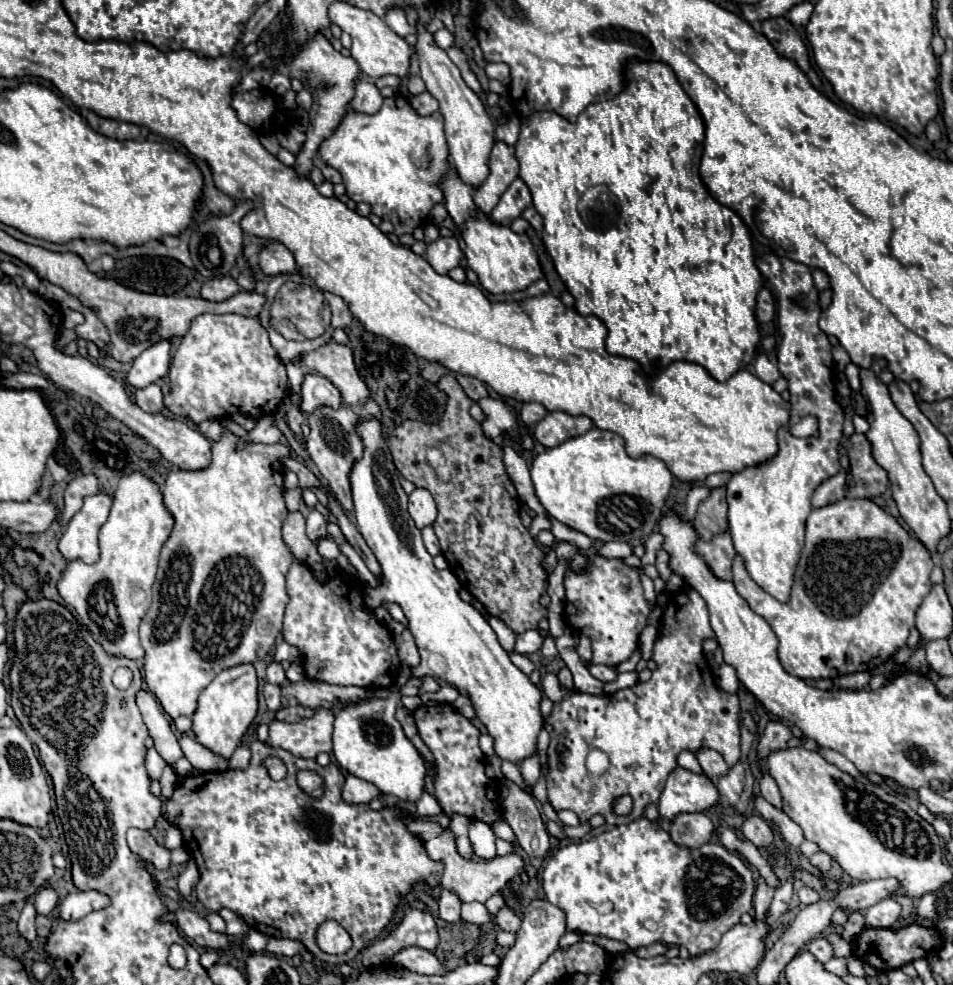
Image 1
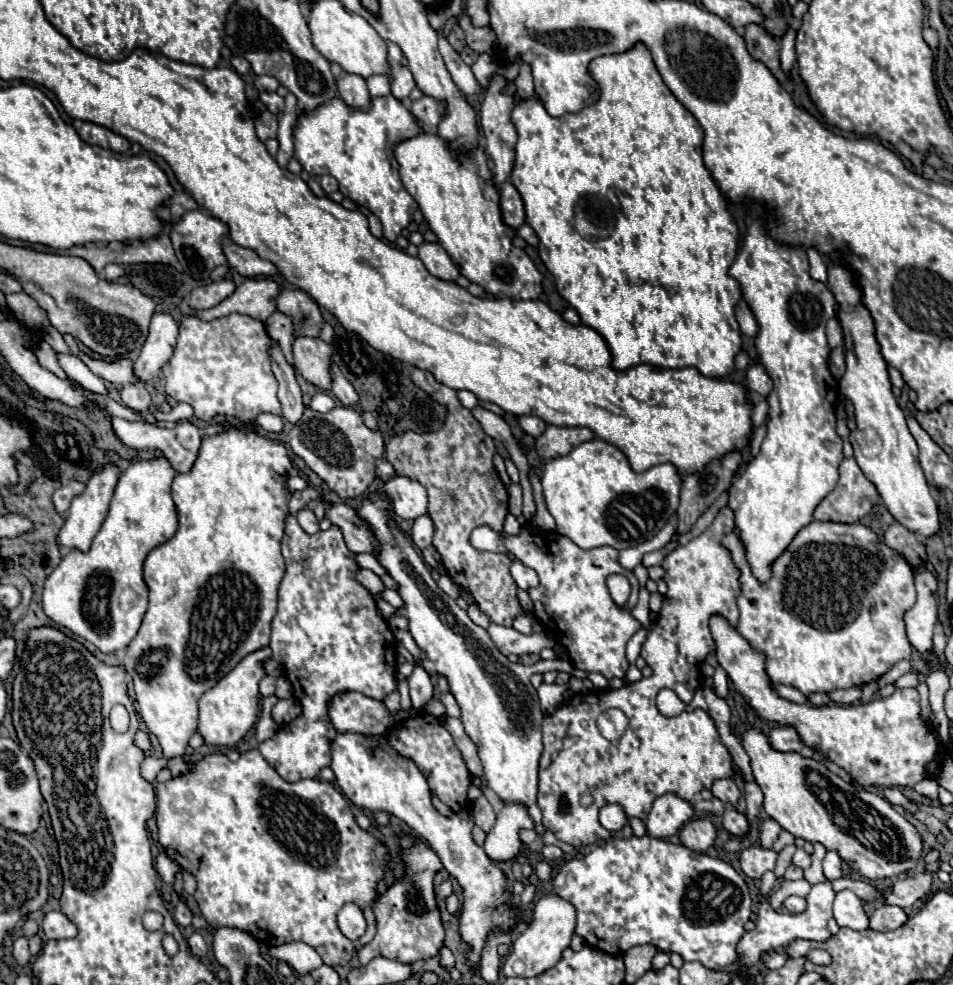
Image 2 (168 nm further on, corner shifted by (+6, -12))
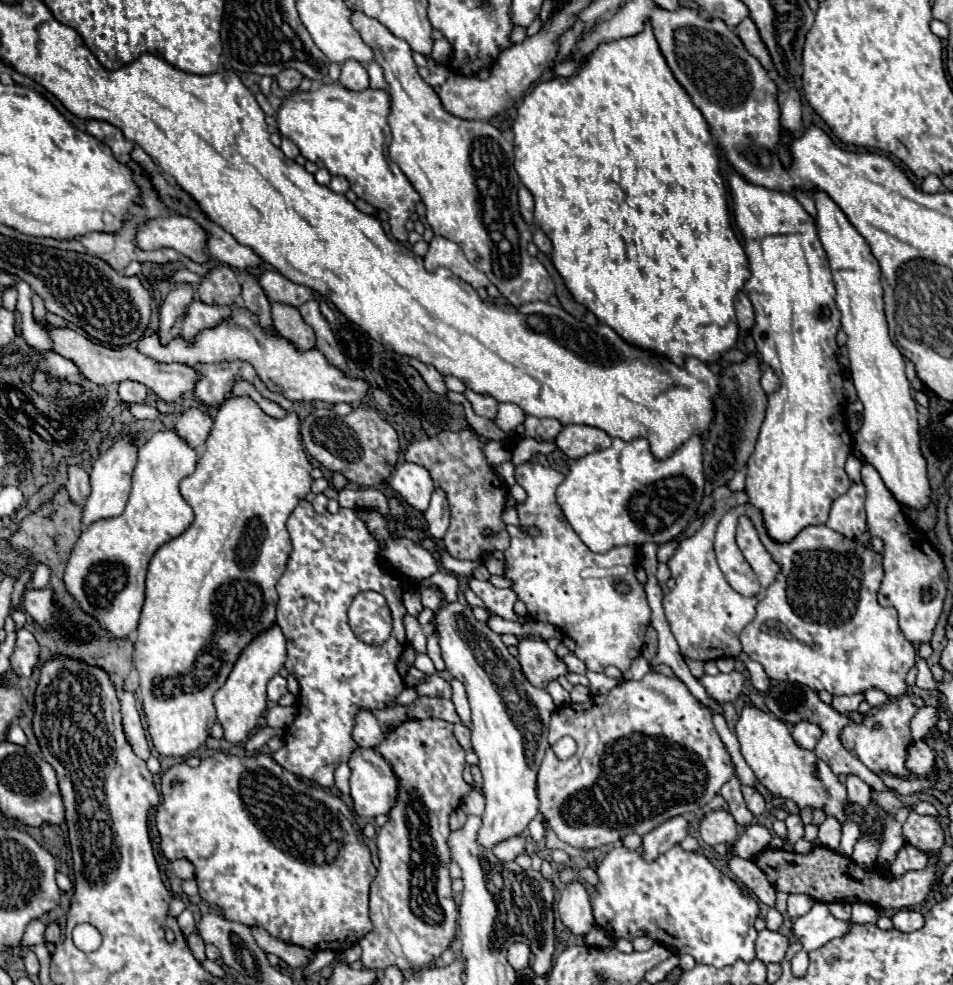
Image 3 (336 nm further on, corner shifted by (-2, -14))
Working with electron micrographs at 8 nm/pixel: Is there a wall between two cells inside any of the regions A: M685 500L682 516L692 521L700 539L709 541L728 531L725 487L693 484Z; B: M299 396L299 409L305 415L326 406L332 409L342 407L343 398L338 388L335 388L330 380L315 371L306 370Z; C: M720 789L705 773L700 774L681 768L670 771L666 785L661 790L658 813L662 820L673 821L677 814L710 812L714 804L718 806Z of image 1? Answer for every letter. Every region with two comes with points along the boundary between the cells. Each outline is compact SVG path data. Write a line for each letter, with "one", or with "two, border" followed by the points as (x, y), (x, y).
A: two, border (713, 488), (698, 504), (692, 519)
B: one
C: one

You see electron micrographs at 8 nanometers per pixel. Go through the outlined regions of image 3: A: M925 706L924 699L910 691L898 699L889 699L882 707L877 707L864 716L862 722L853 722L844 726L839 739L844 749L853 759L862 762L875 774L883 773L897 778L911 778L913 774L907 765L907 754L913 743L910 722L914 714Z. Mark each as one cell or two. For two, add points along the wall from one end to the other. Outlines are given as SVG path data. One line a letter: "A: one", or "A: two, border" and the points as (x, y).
A: one

